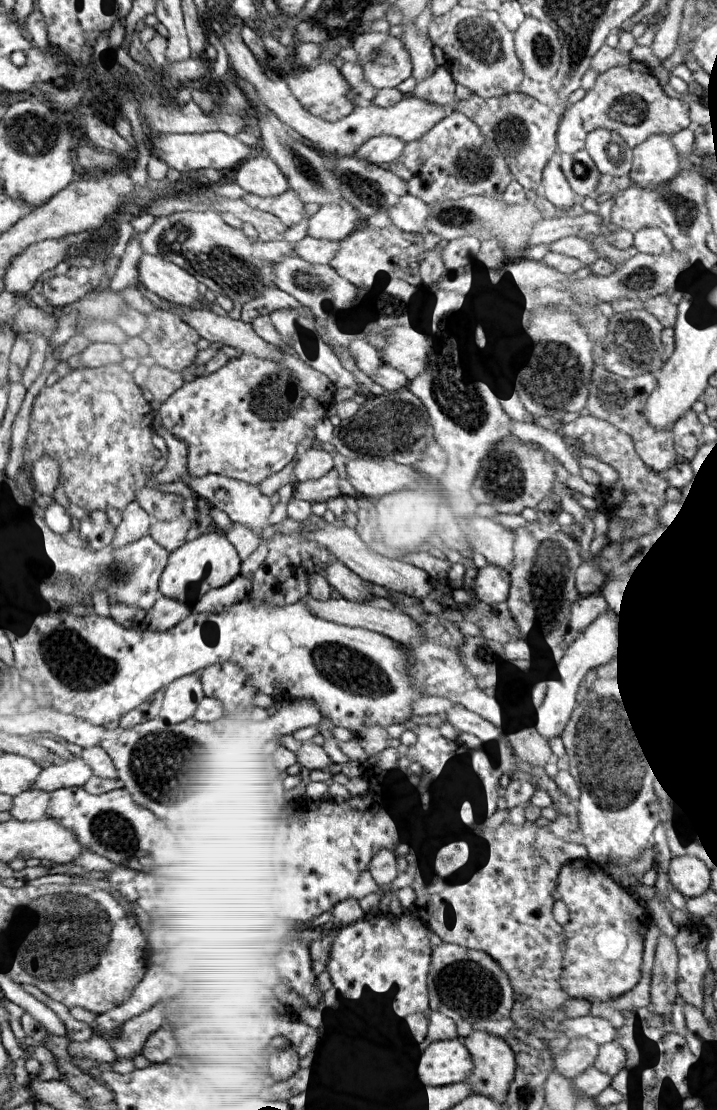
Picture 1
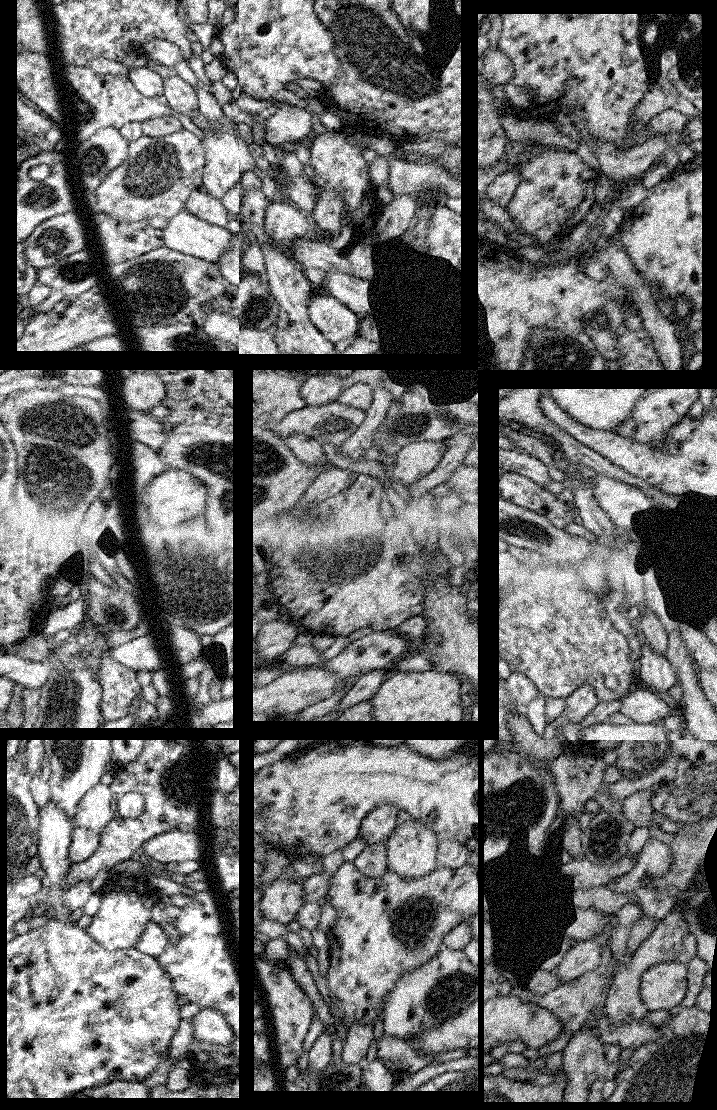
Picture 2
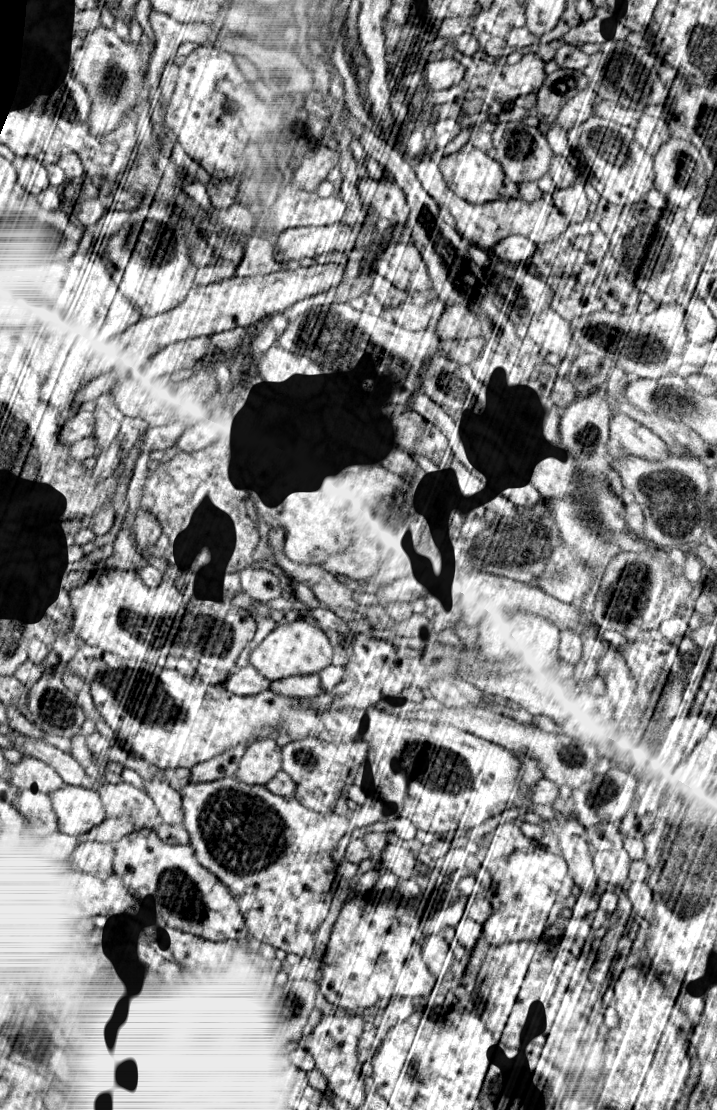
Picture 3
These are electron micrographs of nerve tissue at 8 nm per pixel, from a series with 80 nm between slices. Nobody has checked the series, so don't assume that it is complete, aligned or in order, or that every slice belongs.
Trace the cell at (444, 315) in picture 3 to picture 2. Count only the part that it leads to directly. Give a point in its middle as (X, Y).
(252, 349)

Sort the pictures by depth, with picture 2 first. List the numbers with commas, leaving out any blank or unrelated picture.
2, 1, 3

